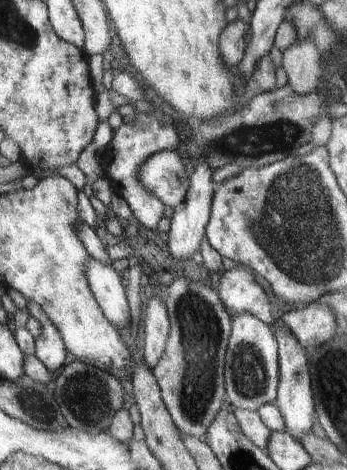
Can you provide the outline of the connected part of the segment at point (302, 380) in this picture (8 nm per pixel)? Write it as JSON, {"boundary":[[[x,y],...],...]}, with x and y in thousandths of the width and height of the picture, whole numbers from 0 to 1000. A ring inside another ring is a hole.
{"boundary":[[[793,681],[781,691],[784,704],[804,743],[807,806],[798,823],[795,866],[824,900],[824,921],[836,921],[847,934],[865,940],[865,926],[896,921],[911,891],[911,866],[905,862],[905,836],[893,819],[893,789],[888,789],[888,757],[853,717],[807,687]]]}

